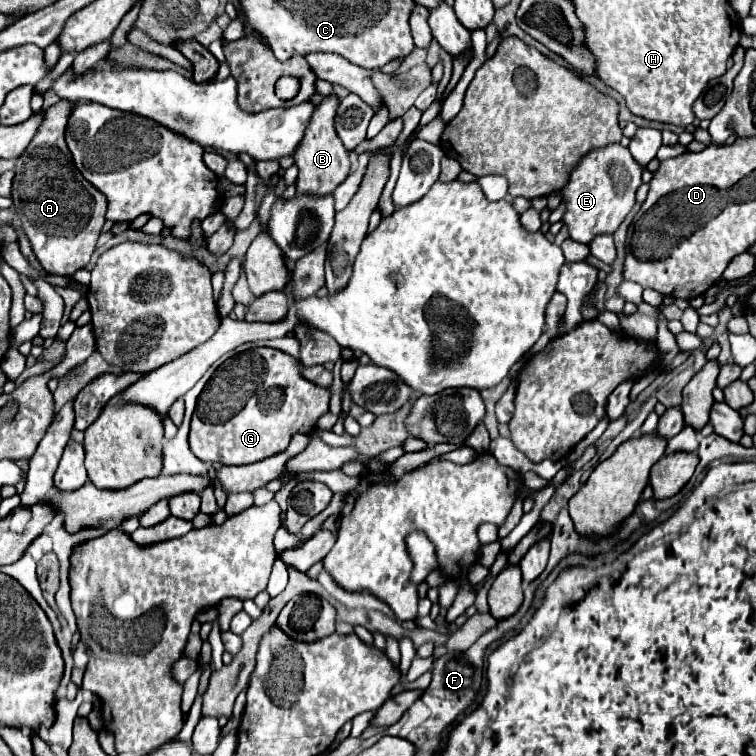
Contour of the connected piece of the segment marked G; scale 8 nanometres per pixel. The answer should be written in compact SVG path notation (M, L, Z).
M272 348L246 350L242 352L240 358L240 370L236 356L224 360L218 368L214 368L212 378L206 382L202 394L198 396L198 404L188 434L190 450L194 452L196 458L204 462L212 464L218 462L224 466L242 466L264 460L266 456L274 456L274 452L282 452L282 448L286 448L286 444L294 434L312 432L316 428L318 418L328 412L328 400L330 392L326 392L326 388L318 388L316 384L302 380L300 364L296 358L286 356L284 352L274 352Z

